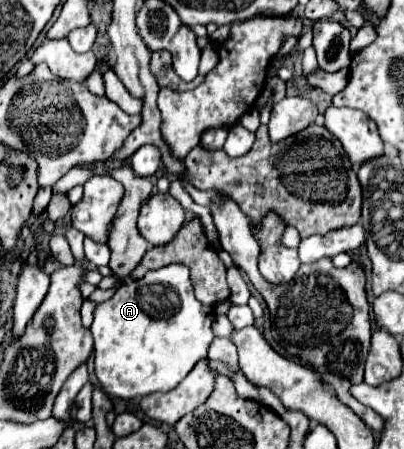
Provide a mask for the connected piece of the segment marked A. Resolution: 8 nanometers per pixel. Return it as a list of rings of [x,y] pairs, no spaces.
[[[168,264],[164,268],[148,272],[140,280],[126,280],[116,294],[98,304],[94,310],[94,322],[90,326],[94,338],[94,362],[96,362],[96,378],[102,390],[110,396],[130,400],[136,396],[146,396],[152,392],[170,392],[180,384],[186,372],[192,366],[206,358],[208,344],[214,334],[210,330],[214,320],[214,308],[196,300],[194,288],[188,276],[188,268],[182,264]]]

